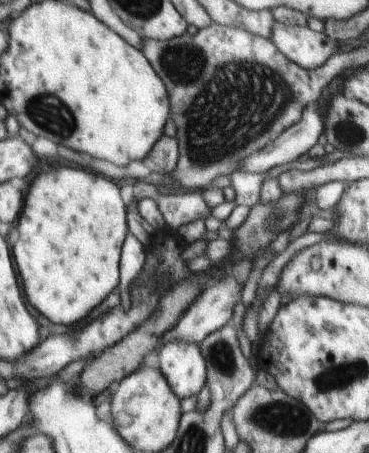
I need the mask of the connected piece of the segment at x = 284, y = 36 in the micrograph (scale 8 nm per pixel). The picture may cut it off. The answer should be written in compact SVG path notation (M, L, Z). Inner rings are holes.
M273 22L269 40L285 57L308 70L323 65L338 51L338 42L325 32L316 32L308 26Z

